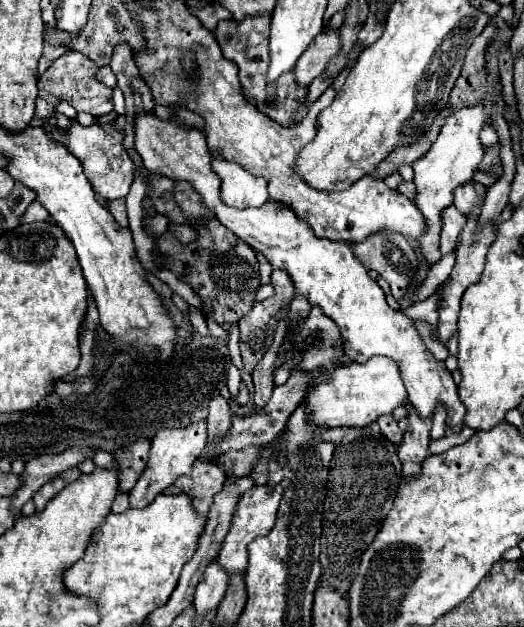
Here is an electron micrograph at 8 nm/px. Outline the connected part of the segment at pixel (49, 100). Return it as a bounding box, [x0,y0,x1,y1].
[36,52,112,118]

